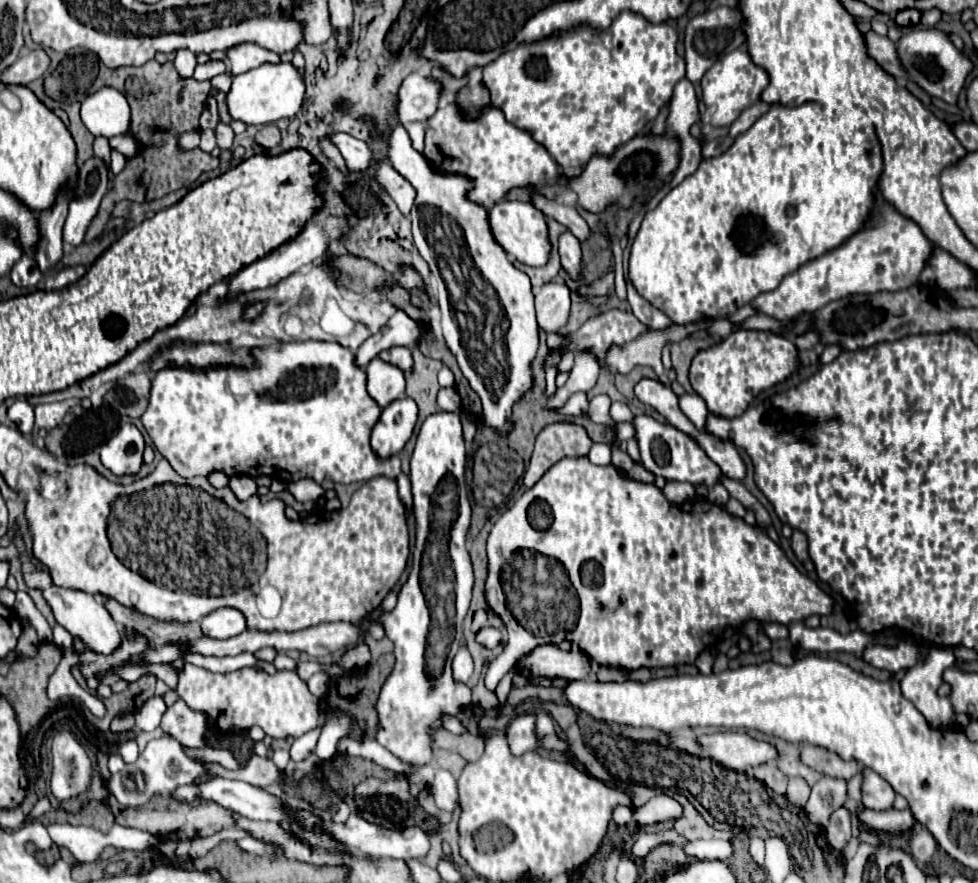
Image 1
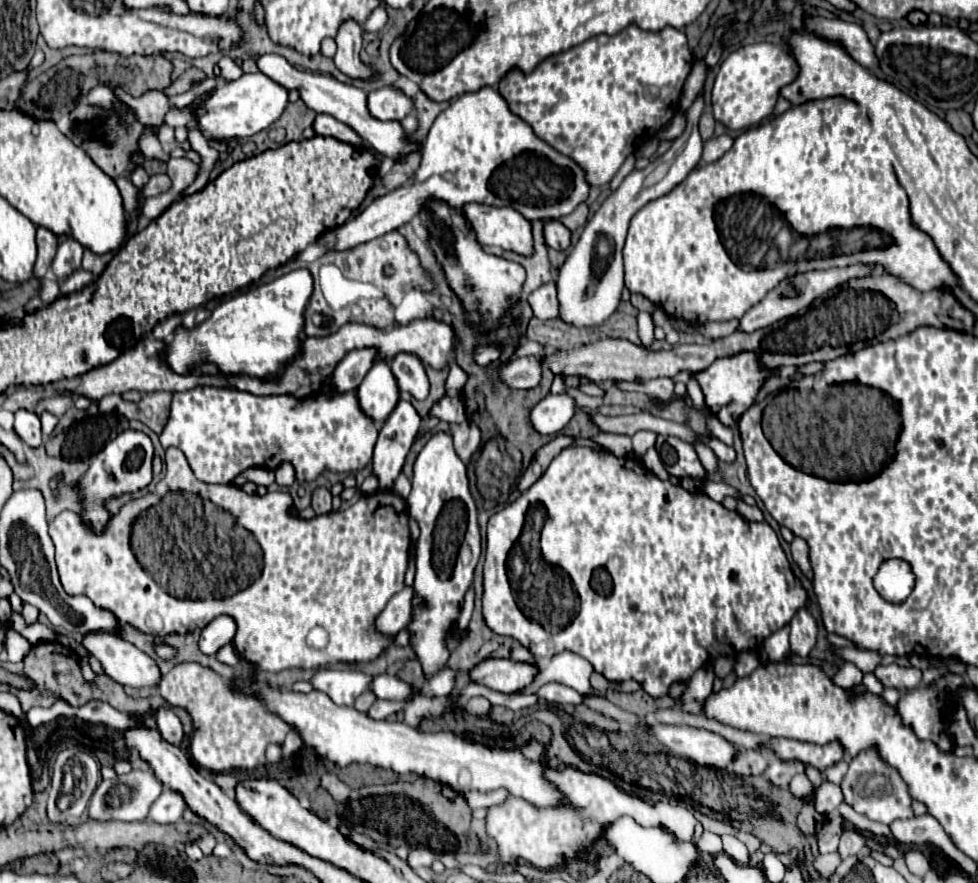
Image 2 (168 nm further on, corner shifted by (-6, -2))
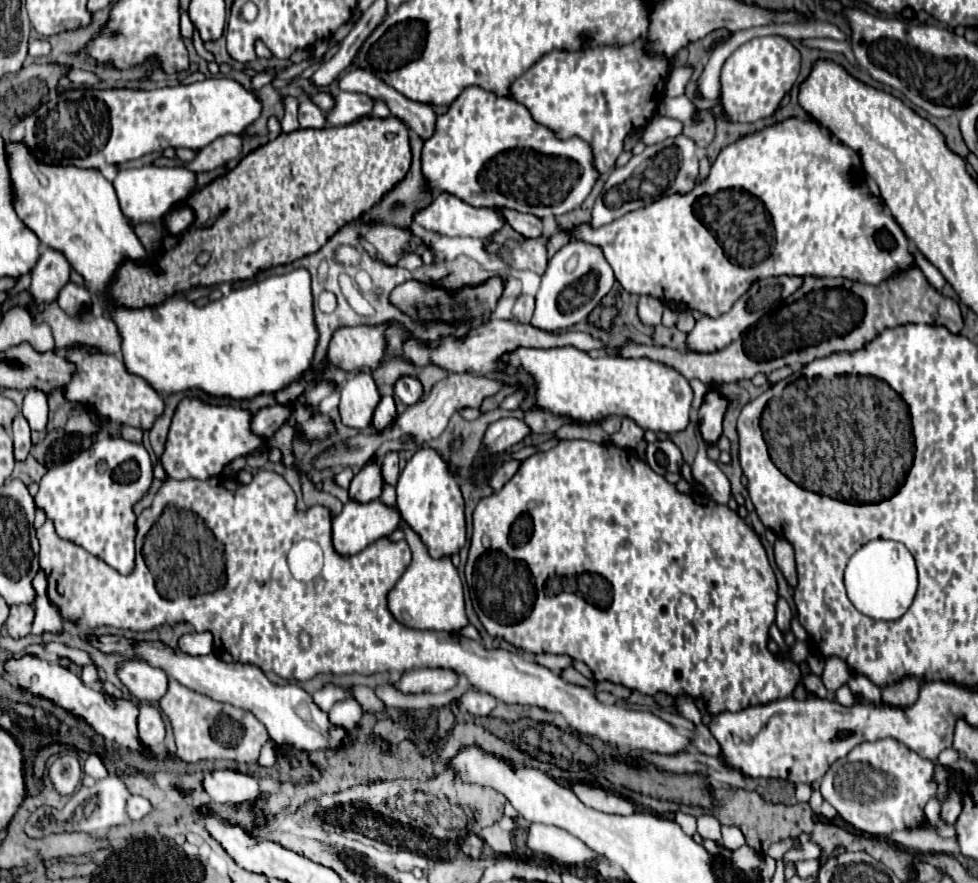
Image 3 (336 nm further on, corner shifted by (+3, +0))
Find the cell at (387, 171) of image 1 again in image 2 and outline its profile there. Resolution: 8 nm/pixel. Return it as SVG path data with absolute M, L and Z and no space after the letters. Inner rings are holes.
M317 114L315 122L313 122L313 130L319 136L333 136L333 138L349 142L349 144L353 144L357 148L363 146L363 140L359 138L359 134L353 128L339 122L337 118L331 118L329 114Z

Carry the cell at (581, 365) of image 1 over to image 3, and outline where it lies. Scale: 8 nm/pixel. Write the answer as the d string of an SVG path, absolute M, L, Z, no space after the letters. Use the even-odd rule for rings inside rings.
M500 418L486 430L484 448L490 454L504 452L514 444L522 442L530 432L532 432L530 426L522 418Z

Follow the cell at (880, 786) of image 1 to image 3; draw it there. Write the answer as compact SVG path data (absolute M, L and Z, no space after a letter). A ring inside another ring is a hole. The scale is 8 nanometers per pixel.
M894 738L862 742L842 760L836 760L824 774L820 792L838 814L854 828L888 836L892 830L918 828L926 822L924 804L934 798L934 762L920 758L914 750Z

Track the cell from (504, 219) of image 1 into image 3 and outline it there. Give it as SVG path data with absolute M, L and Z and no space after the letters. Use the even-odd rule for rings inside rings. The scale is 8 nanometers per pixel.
M446 192L434 196L430 206L414 216L414 222L442 236L470 236L470 238L480 238L480 240L488 240L492 234L496 234L506 224L500 212L492 208L474 208L466 204L464 200L458 200L456 196L446 196Z

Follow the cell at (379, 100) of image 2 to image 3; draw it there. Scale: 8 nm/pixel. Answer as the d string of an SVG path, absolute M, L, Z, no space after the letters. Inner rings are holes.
M336 92L336 108L334 112L330 112L328 118L328 126L346 126L346 124L354 124L360 118L368 118L372 116L372 108L374 108L374 100L366 94L360 92Z

